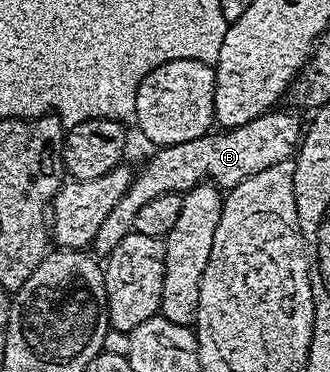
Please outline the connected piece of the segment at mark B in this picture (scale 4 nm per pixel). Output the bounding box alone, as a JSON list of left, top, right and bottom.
[92,111,303,257]

